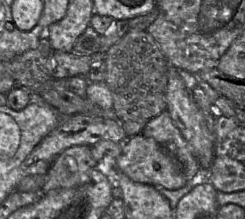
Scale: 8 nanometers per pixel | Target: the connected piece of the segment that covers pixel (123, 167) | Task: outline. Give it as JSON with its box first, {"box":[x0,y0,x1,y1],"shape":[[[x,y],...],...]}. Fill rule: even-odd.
{"box":[112,134,187,190],"shape":[[[142,134],[127,138],[112,170],[128,176],[132,181],[168,190],[187,184],[180,165],[154,139]]]}

